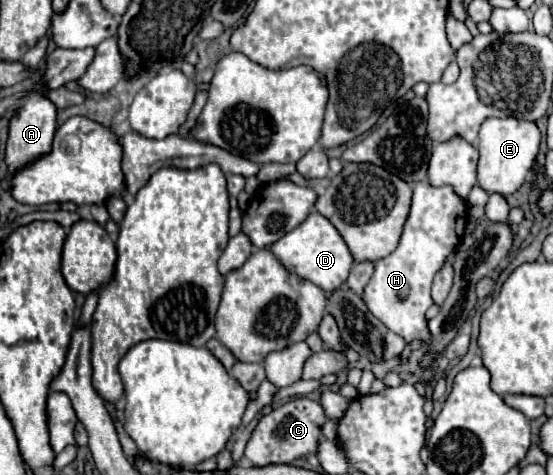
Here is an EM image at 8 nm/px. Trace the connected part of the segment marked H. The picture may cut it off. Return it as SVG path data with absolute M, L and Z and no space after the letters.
M426 179L420 181L414 187L412 209L398 247L392 251L392 255L376 261L374 275L368 287L364 287L362 299L368 311L372 311L376 319L380 319L390 331L402 335L406 341L428 341L430 337L424 317L428 311L428 291L434 275L458 249L460 237L456 233L456 221L464 215L466 203L452 191L452 187L432 187Z

